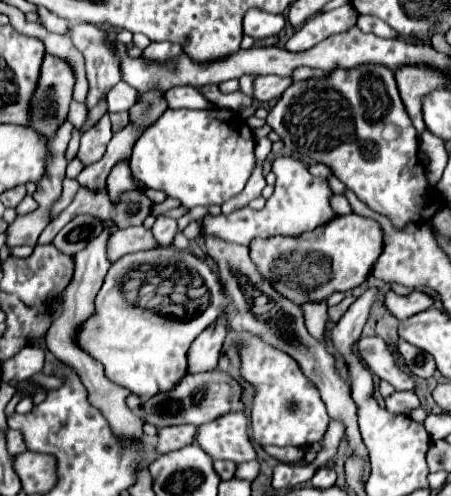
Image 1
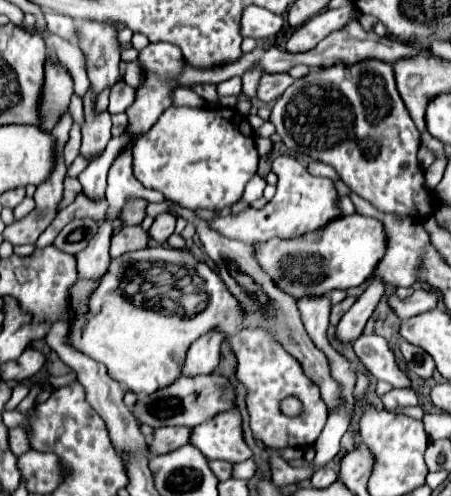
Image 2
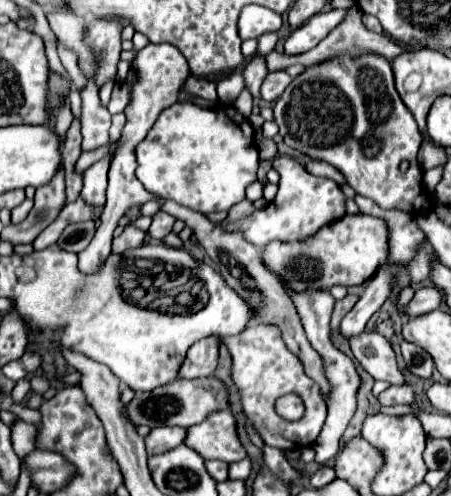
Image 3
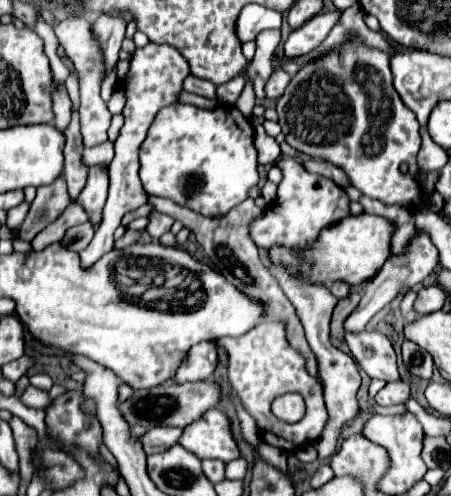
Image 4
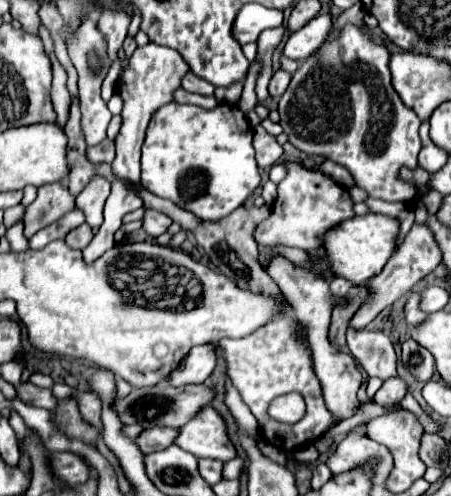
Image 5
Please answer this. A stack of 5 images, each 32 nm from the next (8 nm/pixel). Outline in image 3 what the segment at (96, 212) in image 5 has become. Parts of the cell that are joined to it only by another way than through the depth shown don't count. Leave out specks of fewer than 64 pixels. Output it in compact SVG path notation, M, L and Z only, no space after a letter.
M104 158L104 160L92 164L84 172L84 188L80 192L80 198L90 208L102 208L104 206L106 186L108 186L108 166L110 166L110 160Z

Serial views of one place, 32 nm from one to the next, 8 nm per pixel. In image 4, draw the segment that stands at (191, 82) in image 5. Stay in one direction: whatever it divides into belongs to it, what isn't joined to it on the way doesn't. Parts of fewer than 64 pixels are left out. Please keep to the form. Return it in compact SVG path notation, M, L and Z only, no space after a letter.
M188 74L184 78L184 90L186 92L194 92L194 94L200 94L204 98L216 98L216 86L208 80L202 80L202 78L196 78L192 74Z

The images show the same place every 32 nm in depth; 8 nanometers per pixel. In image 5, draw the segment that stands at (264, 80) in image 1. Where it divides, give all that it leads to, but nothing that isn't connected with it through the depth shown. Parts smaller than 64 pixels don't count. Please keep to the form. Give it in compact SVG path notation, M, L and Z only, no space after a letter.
M276 70L272 80L270 80L270 96L282 96L290 84L292 74L284 72L284 70Z

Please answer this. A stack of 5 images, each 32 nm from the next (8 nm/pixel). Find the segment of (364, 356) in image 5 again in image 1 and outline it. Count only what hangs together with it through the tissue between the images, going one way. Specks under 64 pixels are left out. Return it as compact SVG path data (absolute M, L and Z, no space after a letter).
M362 336L356 342L356 354L374 376L390 382L396 390L414 390L414 380L394 364L392 352L378 336Z

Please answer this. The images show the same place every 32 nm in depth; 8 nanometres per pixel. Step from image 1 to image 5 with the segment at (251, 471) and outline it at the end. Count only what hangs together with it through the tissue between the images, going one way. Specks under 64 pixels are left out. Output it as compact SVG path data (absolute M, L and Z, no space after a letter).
M232 458L232 460L228 460L228 462L224 464L224 468L222 468L222 478L224 478L224 480L234 480L234 478L238 478L240 472L242 472L242 466L244 466L242 458Z

